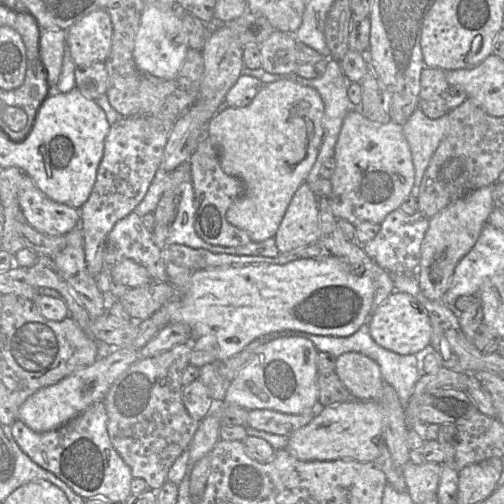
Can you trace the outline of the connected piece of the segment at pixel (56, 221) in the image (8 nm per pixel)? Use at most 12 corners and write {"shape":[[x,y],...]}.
{"shape":[[22,173],[18,202],[29,225],[66,236],[78,209],[53,201]]}

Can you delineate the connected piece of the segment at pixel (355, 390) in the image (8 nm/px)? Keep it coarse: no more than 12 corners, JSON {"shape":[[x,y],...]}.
{"shape":[[360,352],[336,357],[335,374],[358,400],[379,400],[384,380]]}

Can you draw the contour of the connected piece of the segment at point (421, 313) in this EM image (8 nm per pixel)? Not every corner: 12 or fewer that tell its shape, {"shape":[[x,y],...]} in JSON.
{"shape":[[394,291],[370,315],[373,340],[401,355],[430,346],[429,315]]}

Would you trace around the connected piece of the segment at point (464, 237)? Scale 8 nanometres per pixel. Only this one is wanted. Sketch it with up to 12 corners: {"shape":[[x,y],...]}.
{"shape":[[492,186],[429,218],[416,270],[442,301],[494,208]]}

